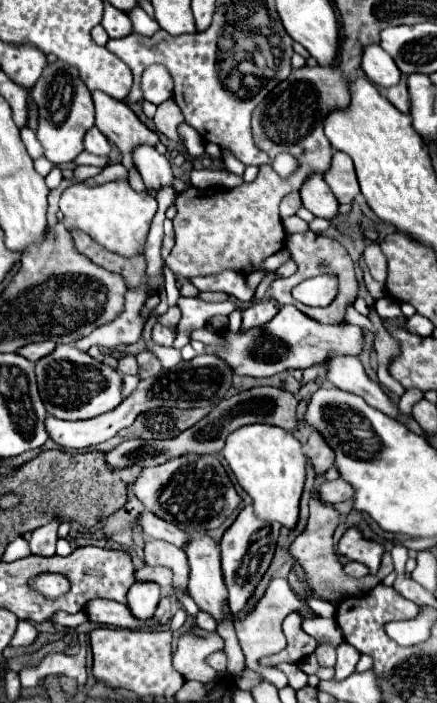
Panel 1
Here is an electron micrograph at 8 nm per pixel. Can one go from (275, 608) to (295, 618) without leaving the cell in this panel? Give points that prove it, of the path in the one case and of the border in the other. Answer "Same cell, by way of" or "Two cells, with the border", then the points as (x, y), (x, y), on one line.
Two cells, with the border (276, 669), (260, 667), (259, 660), (262, 657), (279, 653), (284, 649), (287, 645), (287, 639), (283, 632), (284, 619), (290, 613), (301, 612)

